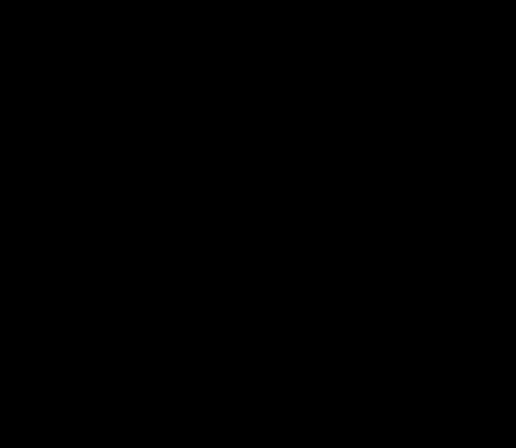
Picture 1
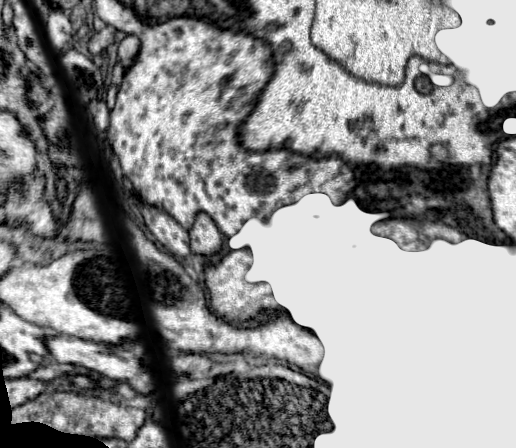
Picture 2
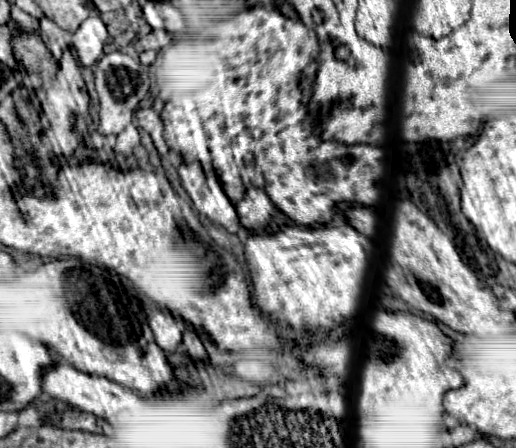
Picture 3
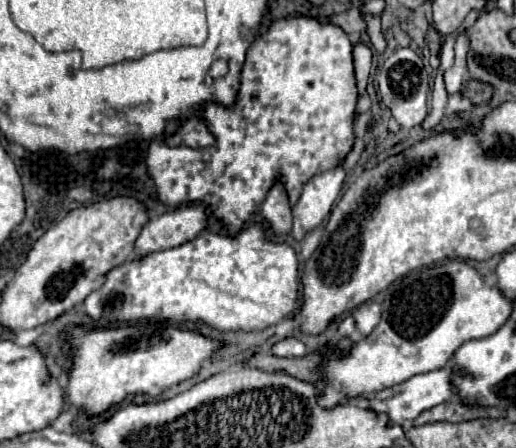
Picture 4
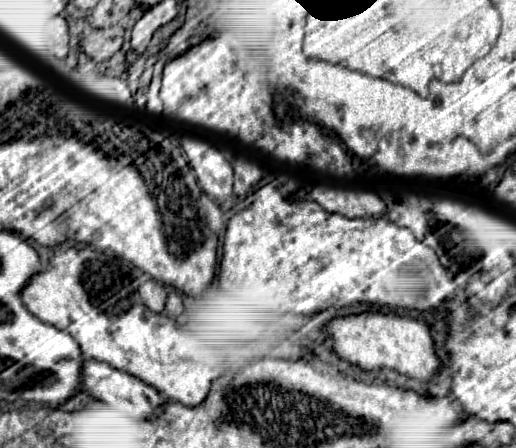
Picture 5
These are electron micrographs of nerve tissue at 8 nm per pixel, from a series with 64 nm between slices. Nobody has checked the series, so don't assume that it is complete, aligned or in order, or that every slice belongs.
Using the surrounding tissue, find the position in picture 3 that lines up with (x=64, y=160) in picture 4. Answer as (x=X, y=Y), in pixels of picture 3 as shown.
(x=416, y=145)

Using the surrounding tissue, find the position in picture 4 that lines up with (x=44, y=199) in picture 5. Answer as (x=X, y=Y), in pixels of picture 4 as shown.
(x=479, y=221)

